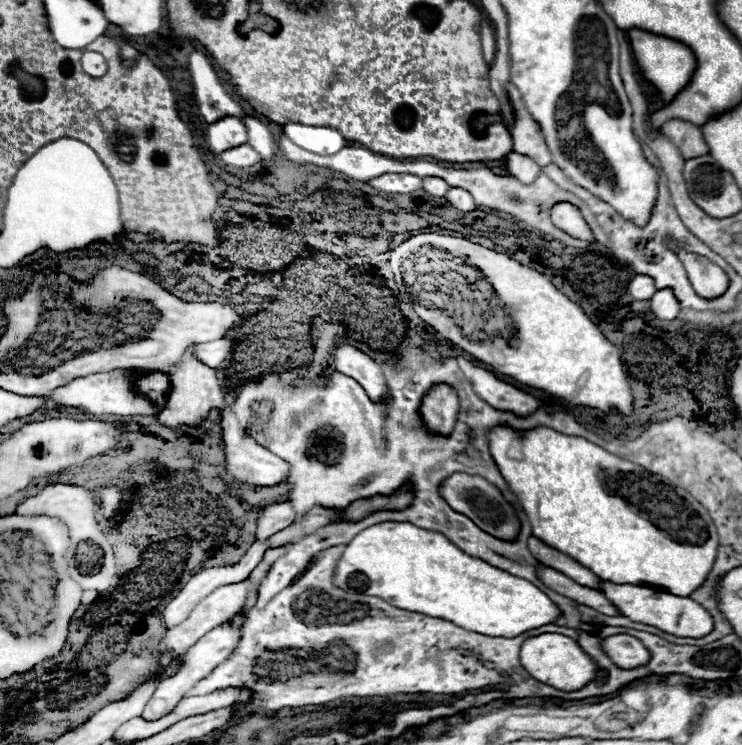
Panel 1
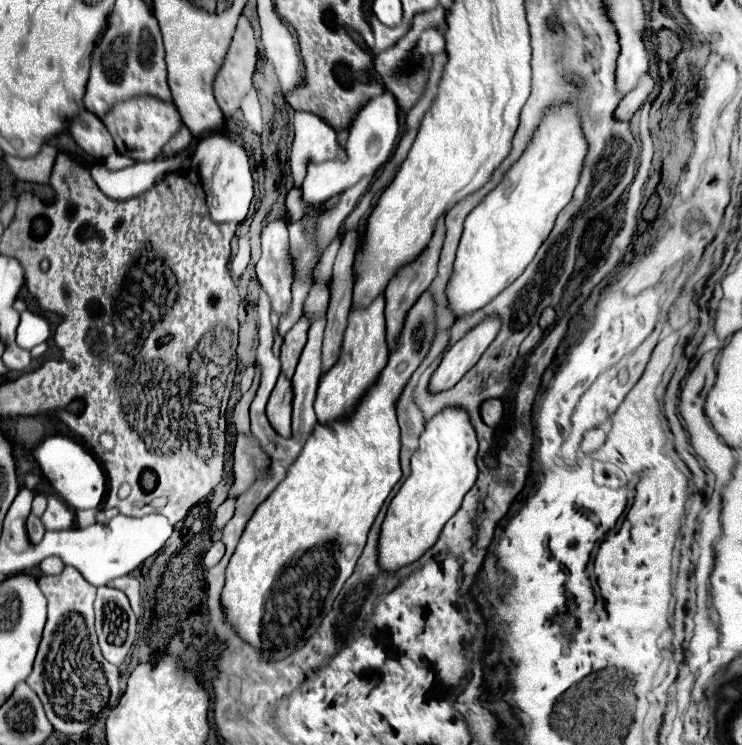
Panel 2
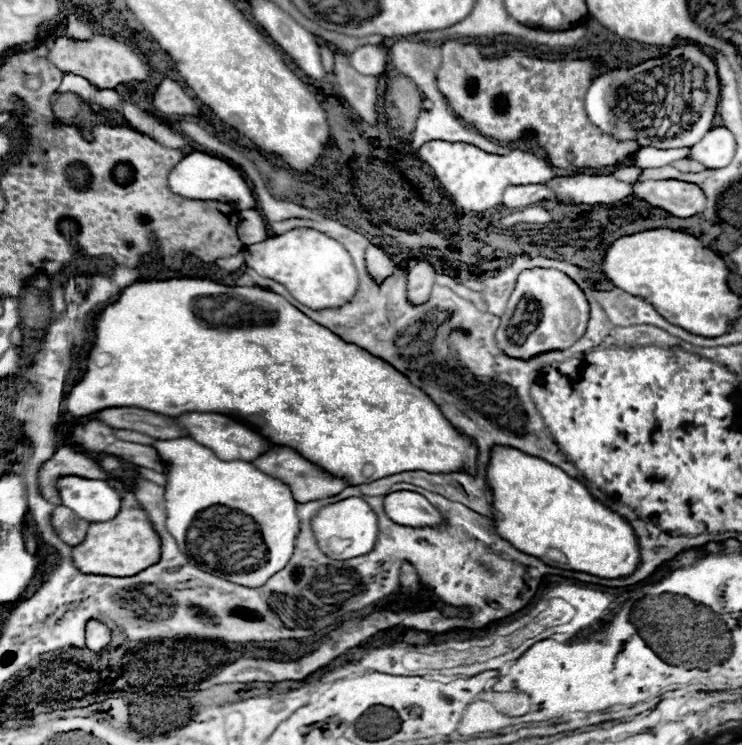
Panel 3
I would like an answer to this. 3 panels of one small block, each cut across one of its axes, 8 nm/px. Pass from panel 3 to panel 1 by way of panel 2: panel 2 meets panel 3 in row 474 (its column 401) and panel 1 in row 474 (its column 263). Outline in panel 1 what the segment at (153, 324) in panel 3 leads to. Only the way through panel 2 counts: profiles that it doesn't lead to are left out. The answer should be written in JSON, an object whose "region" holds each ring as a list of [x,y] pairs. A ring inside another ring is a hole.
{"region":[[[498,426],[490,434],[490,452],[524,506],[534,536],[540,536],[544,544],[590,568],[602,580],[660,588],[668,594],[688,598],[708,578],[720,544],[716,526],[698,500],[666,478],[622,460],[584,438],[566,436],[552,428],[514,432],[512,428]]]}

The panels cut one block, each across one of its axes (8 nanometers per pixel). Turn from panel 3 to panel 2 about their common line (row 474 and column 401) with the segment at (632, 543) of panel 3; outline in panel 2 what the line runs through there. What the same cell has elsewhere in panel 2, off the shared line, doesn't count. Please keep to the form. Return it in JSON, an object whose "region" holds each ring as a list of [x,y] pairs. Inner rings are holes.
{"region":[[[446,408],[426,424],[426,430],[420,436],[420,448],[410,460],[412,472],[392,498],[380,528],[378,560],[382,560],[386,572],[396,572],[398,568],[416,562],[436,544],[444,524],[458,512],[464,494],[476,482],[476,452],[476,432],[462,408]]]}

